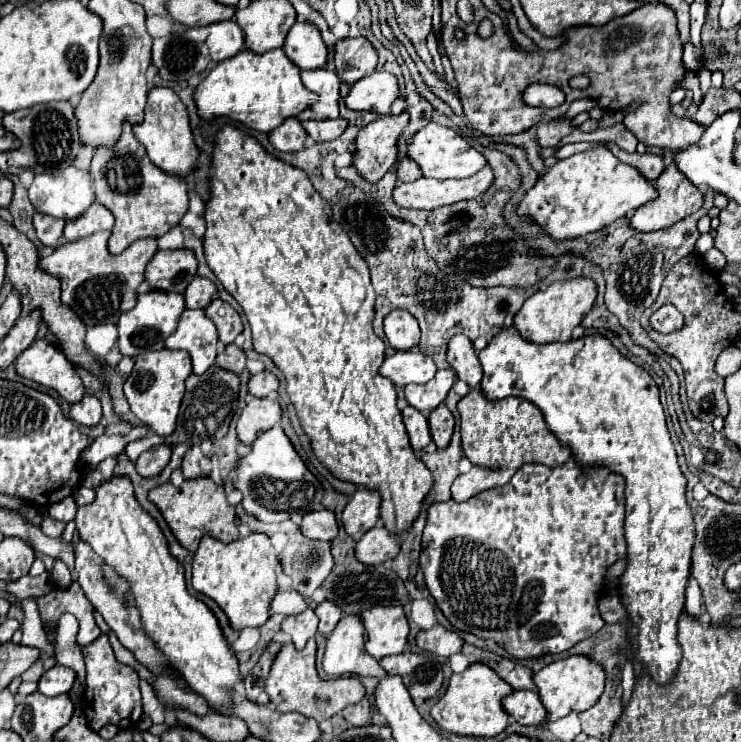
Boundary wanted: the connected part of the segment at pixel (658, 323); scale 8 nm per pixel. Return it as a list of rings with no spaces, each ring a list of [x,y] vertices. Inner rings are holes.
[[[671,304],[661,306],[657,312],[653,312],[649,322],[651,322],[651,328],[661,332],[661,334],[669,334],[669,332],[675,332],[675,330],[683,328],[681,312],[675,310]]]

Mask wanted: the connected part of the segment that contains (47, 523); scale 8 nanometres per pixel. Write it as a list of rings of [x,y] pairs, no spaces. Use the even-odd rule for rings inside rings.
[[[46,518],[42,521],[41,530],[42,532],[51,538],[58,538],[61,536],[65,528],[65,523],[54,520],[52,518]]]

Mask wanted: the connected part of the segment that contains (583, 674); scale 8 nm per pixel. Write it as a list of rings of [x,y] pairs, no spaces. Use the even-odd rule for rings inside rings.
[[[569,656],[563,660],[557,660],[553,664],[547,664],[543,670],[539,670],[533,678],[539,698],[547,710],[547,722],[555,722],[567,714],[579,714],[589,710],[599,696],[603,694],[605,684],[605,672],[601,666],[595,666],[595,662],[587,662],[587,658]]]

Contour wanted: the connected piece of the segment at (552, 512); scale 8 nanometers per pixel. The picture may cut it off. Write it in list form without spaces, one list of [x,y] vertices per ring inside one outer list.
[[[573,458],[565,466],[557,466],[555,470],[549,470],[547,466],[521,466],[517,474],[507,482],[505,486],[491,488],[487,492],[481,492],[467,502],[439,502],[429,508],[427,526],[423,530],[423,550],[421,550],[421,568],[425,574],[425,584],[431,592],[431,596],[437,600],[437,606],[441,608],[443,616],[461,632],[475,634],[483,640],[493,638],[501,648],[507,650],[507,654],[515,658],[529,658],[529,656],[543,656],[543,654],[561,654],[573,648],[577,642],[593,636],[601,626],[605,626],[599,610],[597,600],[599,592],[603,590],[603,576],[611,564],[623,558],[627,554],[627,546],[623,542],[623,520],[625,520],[625,496],[623,496],[625,482],[619,478],[619,474],[611,474],[611,470],[589,470],[583,474],[583,470],[573,462]]]

